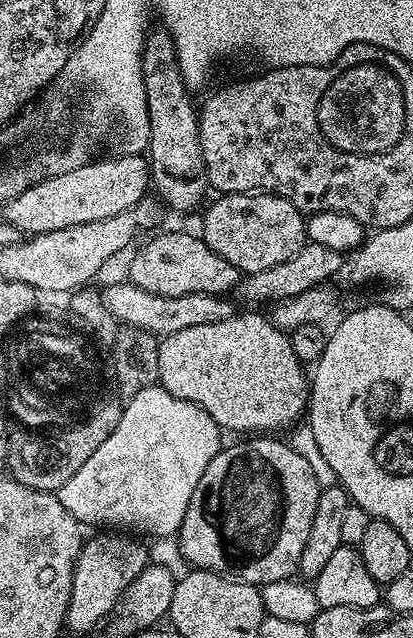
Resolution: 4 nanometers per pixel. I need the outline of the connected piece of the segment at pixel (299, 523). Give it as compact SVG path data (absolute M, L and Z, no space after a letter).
M250 437L247 443L234 443L223 446L222 450L208 461L208 469L204 469L204 477L196 485L196 493L192 493L192 501L188 501L188 513L184 513L184 521L180 525L176 536L182 555L191 568L200 571L217 571L227 576L240 579L243 583L261 585L275 583L281 579L291 578L298 570L300 553L304 553L304 545L308 545L308 533L312 533L312 517L316 517L316 501L318 500L319 486L316 473L312 473L312 465L296 449L292 449L289 442L278 440L278 437Z

